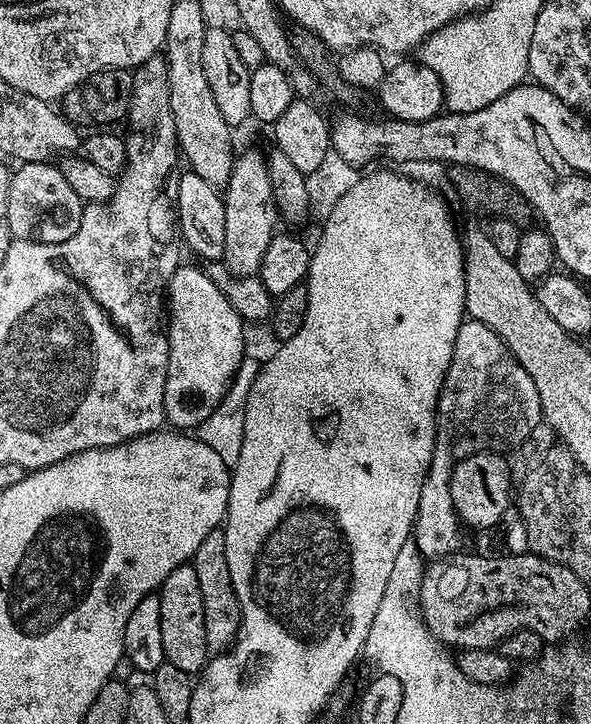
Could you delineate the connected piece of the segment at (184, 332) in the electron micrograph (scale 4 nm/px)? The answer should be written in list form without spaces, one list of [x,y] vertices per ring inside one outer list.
[[[203,267],[177,268],[166,289],[166,331],[168,334],[168,365],[164,387],[164,418],[173,429],[196,430],[218,406],[232,384],[238,366],[244,361],[244,328],[246,321],[234,311],[222,290],[204,272]]]

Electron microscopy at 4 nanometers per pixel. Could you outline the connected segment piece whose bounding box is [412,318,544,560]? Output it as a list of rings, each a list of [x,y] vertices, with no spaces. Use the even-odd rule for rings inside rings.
[[[465,319],[455,338],[454,354],[440,388],[434,454],[423,482],[413,524],[412,540],[422,557],[443,559],[463,549],[462,522],[450,498],[449,478],[454,466],[474,453],[522,443],[543,420],[538,388],[530,374],[517,362],[494,330],[490,330],[485,323]]]

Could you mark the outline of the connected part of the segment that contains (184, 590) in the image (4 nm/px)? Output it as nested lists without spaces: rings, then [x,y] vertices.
[[[191,563],[170,570],[158,589],[162,606],[162,650],[167,663],[186,670],[189,674],[204,671],[210,659],[210,649],[206,642],[206,618],[202,610],[202,590],[198,586],[198,574]]]

